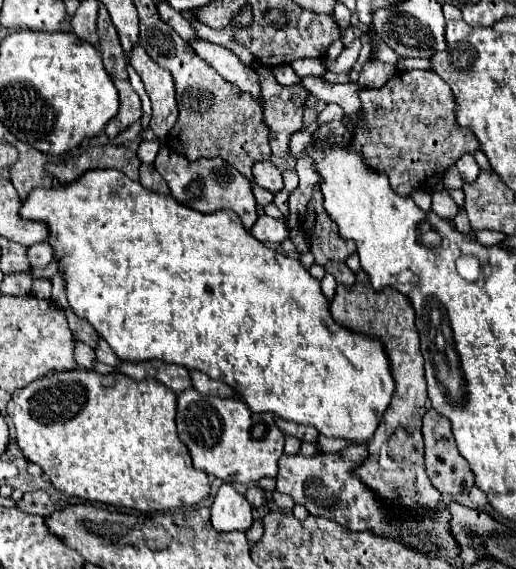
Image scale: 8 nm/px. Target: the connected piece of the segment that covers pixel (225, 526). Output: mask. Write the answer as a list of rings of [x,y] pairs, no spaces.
[[[224,483],[212,503],[212,527],[216,531],[248,531],[252,527],[252,507],[246,497],[236,493],[230,483]]]

